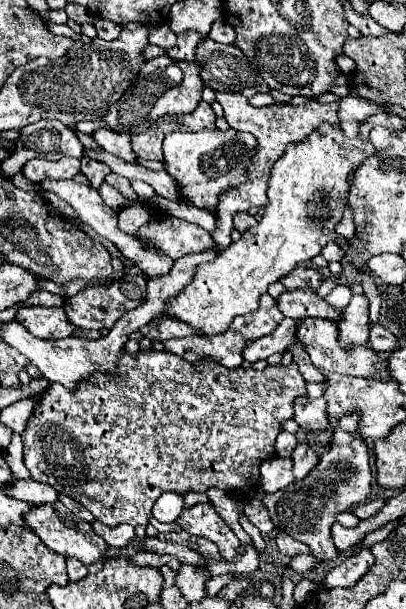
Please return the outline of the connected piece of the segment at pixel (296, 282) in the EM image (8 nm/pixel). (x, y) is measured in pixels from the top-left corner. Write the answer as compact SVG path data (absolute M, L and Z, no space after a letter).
M296 266L290 274L280 278L280 282L284 284L286 290L296 290L296 288L316 290L320 280L322 280L320 272L316 268L310 268L310 266Z

